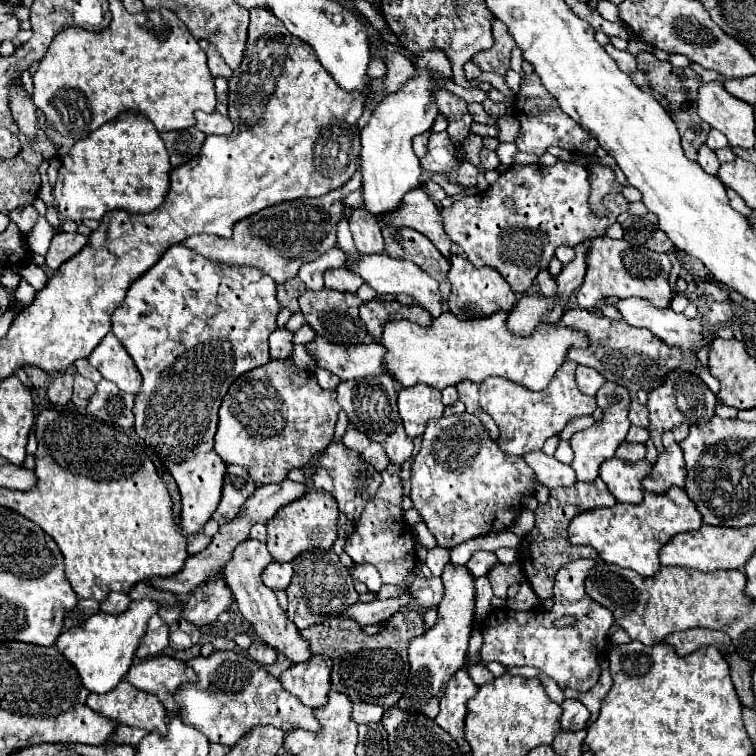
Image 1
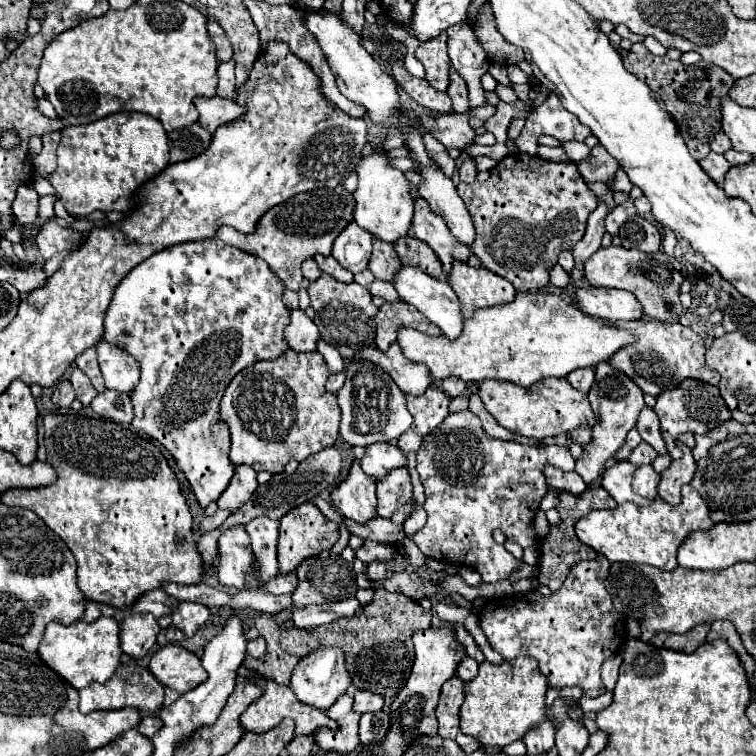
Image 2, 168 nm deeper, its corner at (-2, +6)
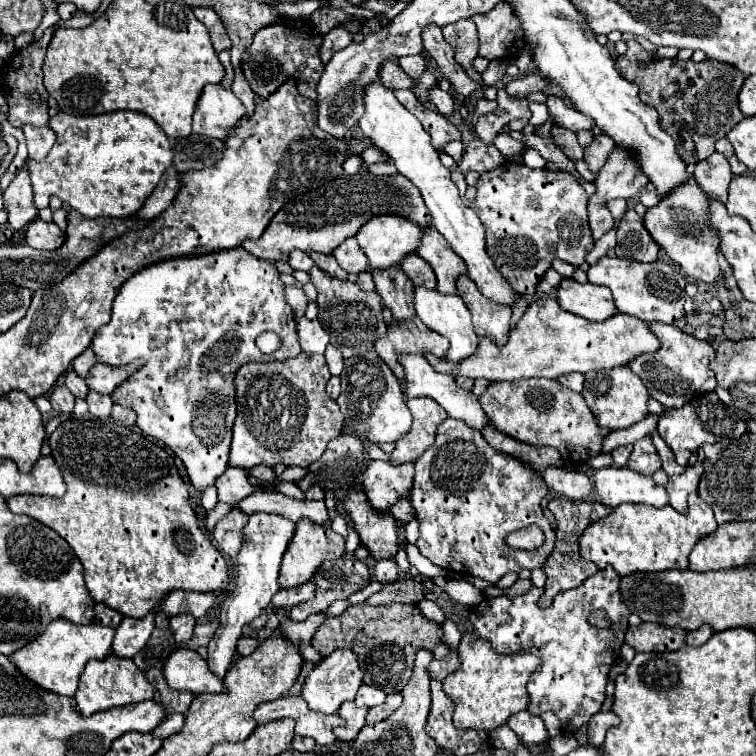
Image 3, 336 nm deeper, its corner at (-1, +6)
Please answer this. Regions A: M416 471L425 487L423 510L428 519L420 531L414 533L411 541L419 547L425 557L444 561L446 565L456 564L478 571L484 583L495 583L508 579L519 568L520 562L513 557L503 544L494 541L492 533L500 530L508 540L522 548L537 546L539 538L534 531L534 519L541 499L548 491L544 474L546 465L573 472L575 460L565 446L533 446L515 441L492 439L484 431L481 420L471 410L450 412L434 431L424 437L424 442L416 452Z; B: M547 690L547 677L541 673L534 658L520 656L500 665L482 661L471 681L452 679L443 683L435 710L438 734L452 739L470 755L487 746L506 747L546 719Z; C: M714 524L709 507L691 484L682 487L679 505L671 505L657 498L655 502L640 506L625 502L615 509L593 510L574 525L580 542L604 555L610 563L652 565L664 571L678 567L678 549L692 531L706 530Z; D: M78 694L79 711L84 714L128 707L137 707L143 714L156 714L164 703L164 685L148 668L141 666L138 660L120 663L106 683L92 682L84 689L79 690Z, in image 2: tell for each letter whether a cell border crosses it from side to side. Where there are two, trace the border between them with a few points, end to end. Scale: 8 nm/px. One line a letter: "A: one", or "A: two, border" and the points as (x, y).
A: one
B: two, border (463, 682), (464, 699), (459, 710), (459, 728), (466, 734), (470, 734), (482, 747)
C: one
D: one

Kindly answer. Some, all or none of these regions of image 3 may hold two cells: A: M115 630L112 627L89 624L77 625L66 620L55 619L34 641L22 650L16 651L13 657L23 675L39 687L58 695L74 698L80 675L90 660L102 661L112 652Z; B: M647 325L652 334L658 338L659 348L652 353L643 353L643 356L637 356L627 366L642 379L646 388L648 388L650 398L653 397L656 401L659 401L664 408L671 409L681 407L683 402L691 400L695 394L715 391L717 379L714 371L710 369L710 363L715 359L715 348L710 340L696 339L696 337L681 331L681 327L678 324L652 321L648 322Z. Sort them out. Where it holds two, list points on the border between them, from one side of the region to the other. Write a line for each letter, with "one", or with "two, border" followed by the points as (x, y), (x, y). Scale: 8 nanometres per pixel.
A: one
B: one

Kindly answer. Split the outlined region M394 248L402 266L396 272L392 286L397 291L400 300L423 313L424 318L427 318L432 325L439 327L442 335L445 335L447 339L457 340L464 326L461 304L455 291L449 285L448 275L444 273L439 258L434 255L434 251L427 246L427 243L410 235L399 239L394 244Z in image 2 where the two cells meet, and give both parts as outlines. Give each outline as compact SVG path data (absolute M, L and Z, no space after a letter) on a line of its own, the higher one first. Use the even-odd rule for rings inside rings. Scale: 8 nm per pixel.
M408 235L399 239L394 248L402 266L417 267L431 278L448 282L448 275L444 273L442 263L427 243Z
M401 266L392 280L392 286L397 291L400 300L409 303L415 307L415 310L423 313L424 318L427 318L432 325L439 327L442 335L445 335L447 339L457 340L461 336L464 326L461 304L449 282L431 278L417 267Z

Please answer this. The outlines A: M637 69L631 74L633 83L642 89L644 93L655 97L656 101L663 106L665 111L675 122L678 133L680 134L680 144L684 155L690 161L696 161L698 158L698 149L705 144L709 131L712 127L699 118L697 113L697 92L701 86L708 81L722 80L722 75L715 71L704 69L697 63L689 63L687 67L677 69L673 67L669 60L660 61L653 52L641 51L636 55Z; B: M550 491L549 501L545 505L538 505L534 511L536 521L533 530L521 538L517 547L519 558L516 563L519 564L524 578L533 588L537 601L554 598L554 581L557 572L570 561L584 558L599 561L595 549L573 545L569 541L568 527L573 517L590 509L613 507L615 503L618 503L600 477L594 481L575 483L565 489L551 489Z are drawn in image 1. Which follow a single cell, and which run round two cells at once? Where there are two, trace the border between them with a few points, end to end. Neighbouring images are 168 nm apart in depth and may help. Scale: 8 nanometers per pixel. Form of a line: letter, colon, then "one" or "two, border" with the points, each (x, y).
A: one
B: one

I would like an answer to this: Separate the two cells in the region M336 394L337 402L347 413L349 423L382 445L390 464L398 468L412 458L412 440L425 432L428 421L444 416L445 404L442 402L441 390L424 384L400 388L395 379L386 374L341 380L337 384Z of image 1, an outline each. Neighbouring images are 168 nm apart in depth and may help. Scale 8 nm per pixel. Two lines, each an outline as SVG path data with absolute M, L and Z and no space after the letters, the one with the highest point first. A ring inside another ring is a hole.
M386 374L360 377L358 379L341 380L337 384L336 394L339 406L347 413L350 424L356 425L360 430L376 441L387 452L390 464L398 466L411 459L414 444L405 432L403 420L398 412L397 397L399 384Z
M424 384L399 388L397 406L405 432L412 440L425 432L429 420L444 416L445 409L441 390Z

